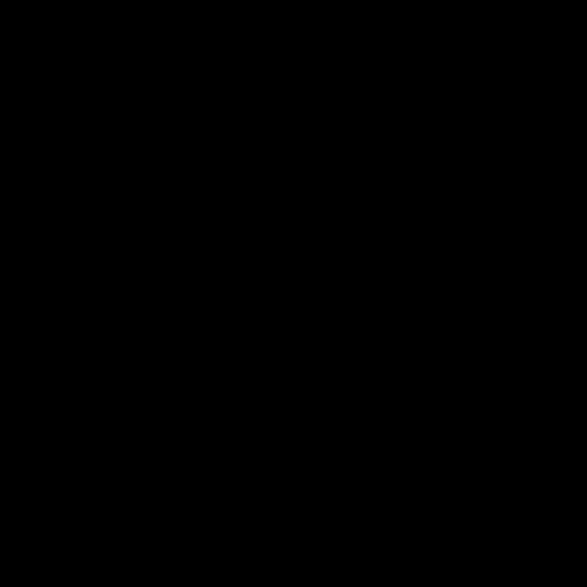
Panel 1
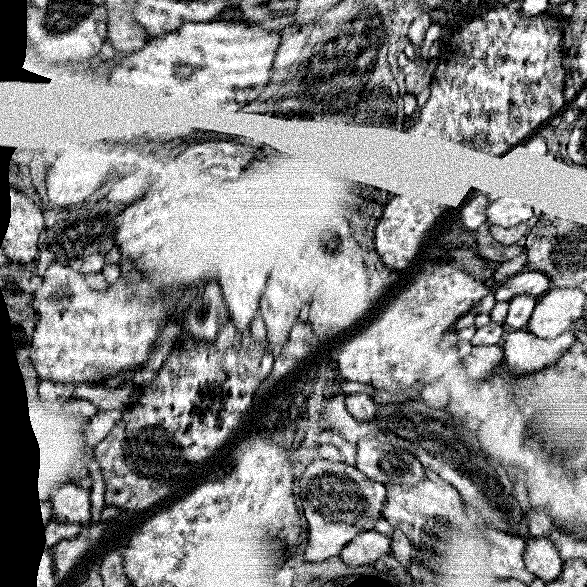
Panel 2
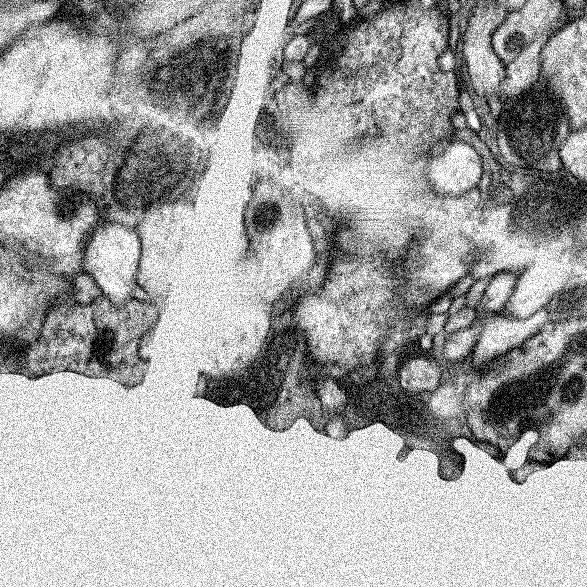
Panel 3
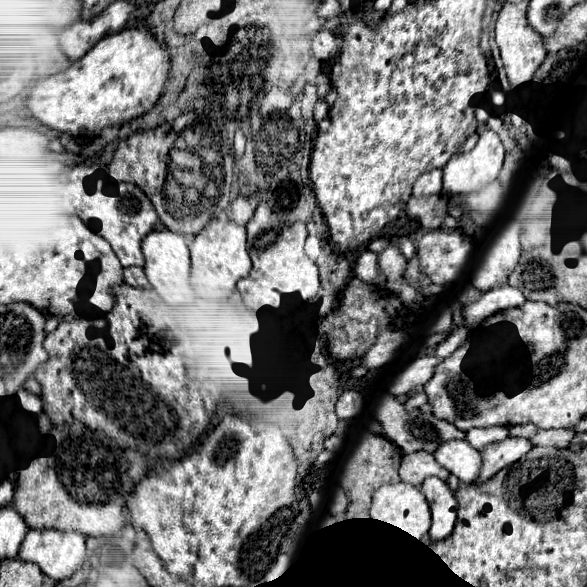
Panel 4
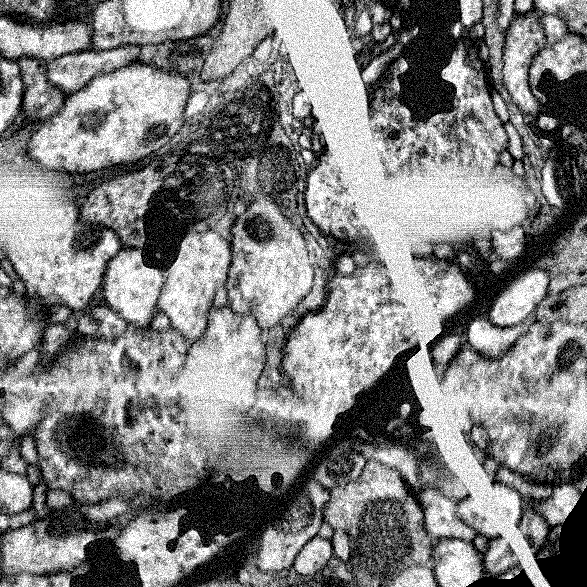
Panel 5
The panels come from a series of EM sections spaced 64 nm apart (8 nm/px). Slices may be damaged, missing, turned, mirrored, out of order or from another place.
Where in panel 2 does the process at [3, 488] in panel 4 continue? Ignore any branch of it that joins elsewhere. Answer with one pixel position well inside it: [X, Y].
[57, 532]

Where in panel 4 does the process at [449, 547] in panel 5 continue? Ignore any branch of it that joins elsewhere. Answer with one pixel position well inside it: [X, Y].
[443, 504]

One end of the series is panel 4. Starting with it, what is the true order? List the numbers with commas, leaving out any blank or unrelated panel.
4, 3, 2, 5

